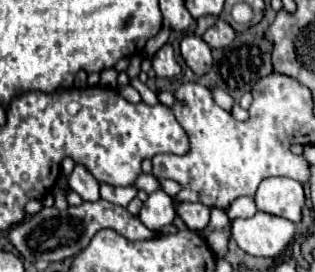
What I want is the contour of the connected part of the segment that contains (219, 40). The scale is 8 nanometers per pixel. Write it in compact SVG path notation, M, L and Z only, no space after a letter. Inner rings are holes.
M218 19L212 27L206 29L206 33L202 35L202 39L210 45L210 47L224 47L224 45L230 45L232 43L232 37L234 37L234 29L224 21L224 19Z

